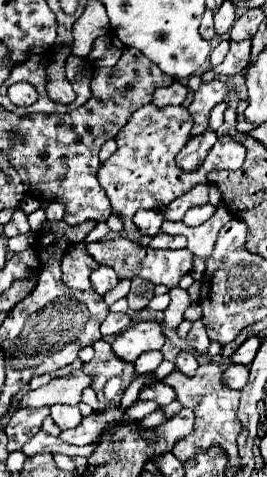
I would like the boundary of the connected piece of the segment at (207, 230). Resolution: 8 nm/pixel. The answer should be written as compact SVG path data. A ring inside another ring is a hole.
M219 206L215 210L215 214L201 226L197 228L189 228L185 226L183 222L169 222L165 220L163 226L161 226L161 232L167 232L167 234L183 234L189 244L187 248L201 260L207 260L211 254L213 254L213 248L215 248L215 240L217 240L217 234L219 230L231 220L231 212L225 208L225 206Z

